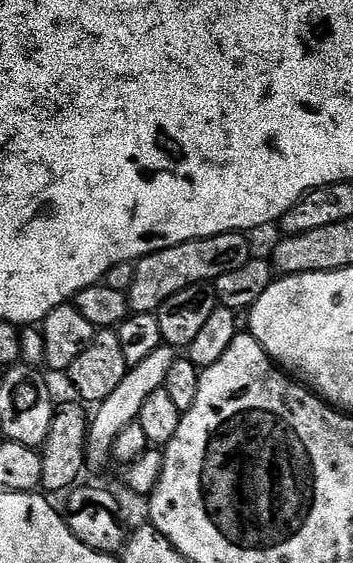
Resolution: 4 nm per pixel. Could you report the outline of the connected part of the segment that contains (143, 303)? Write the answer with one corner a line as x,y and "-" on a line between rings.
219,232
210,238
182,242
178,246
143,256
135,265
132,285
126,288
129,309
132,312
155,312
162,306
162,302
166,302
166,298
174,298
178,290
186,290
195,284
215,282
222,278
222,274
246,266
246,262
254,256
248,238
242,232

